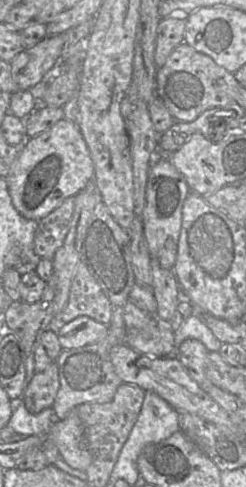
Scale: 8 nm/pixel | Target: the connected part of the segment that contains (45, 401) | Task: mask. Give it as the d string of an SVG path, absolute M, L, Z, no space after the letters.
M56 362L36 373L26 385L21 400L31 414L52 406L59 390L59 373Z

